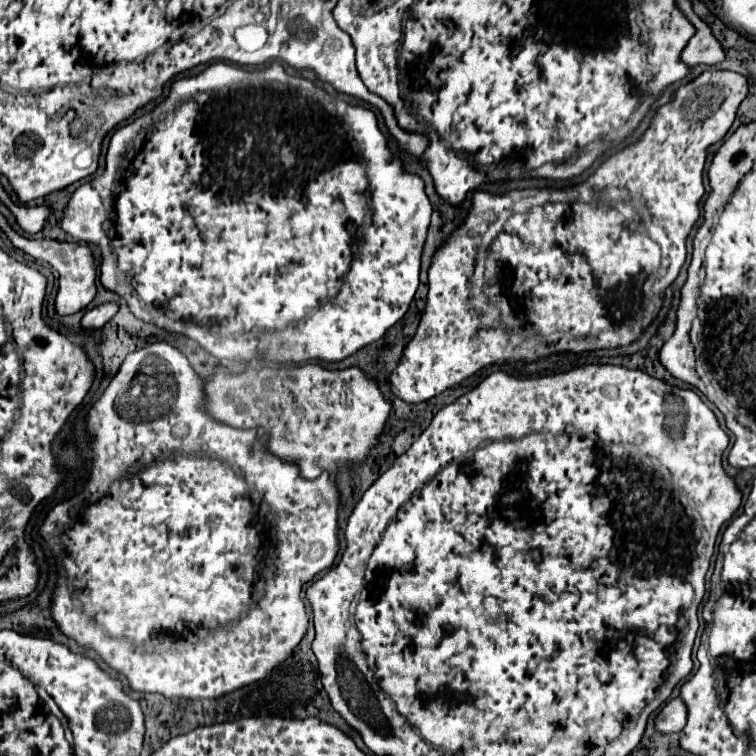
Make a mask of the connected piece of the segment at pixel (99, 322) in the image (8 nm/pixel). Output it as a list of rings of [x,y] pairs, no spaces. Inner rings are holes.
[[[103,304],[103,306],[97,306],[97,308],[91,308],[85,312],[85,316],[81,318],[79,326],[83,330],[99,330],[103,328],[111,318],[113,314],[117,312],[117,306],[115,304]]]

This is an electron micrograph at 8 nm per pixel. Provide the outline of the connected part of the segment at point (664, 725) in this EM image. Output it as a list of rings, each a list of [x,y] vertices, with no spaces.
[[[675,698],[659,710],[655,718],[655,728],[661,734],[673,734],[679,732],[683,726],[685,726],[685,704],[681,704],[681,698]]]

